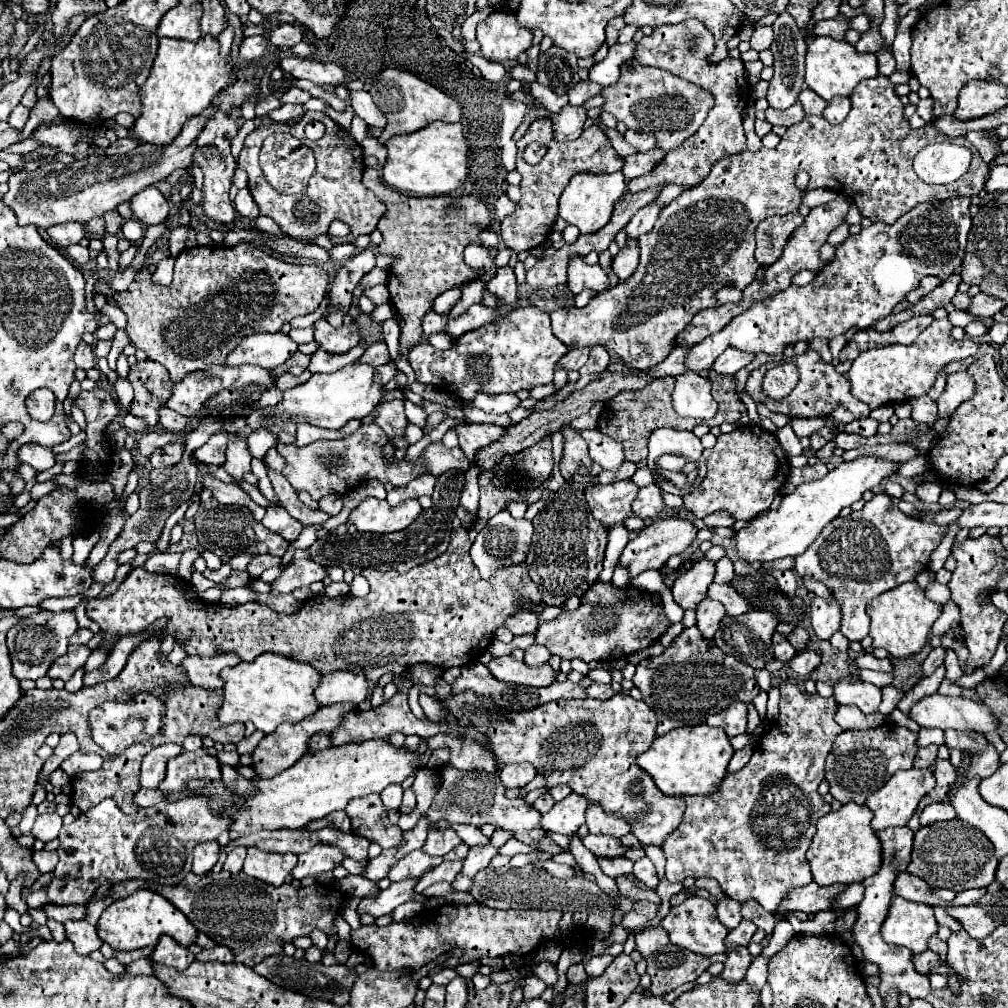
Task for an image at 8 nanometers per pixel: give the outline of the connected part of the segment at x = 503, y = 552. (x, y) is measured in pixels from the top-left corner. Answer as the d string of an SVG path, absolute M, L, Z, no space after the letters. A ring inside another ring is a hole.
M507 510L497 512L491 520L487 520L485 528L479 530L473 546L471 546L471 560L479 568L479 574L483 578L491 578L499 568L517 566L525 562L525 556L529 554L529 544L533 536L533 524L531 520L515 520Z

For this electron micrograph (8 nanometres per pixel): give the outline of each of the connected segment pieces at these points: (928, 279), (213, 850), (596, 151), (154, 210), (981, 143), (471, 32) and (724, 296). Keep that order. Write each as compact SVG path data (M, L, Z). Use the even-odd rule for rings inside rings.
M925 276L925 278L921 280L921 284L919 284L913 292L907 294L907 300L909 300L911 304L915 304L915 302L919 302L923 296L927 296L933 288L937 288L939 284L941 284L939 278L935 278L935 276Z
M217 840L211 842L203 842L199 846L195 846L193 850L193 872L195 874L207 874L215 862L217 862L217 854L219 854L219 844Z
M539 118L529 126L527 134L521 140L517 140L517 148L519 148L517 172L523 176L523 180L521 180L521 194L523 196L517 204L517 210L501 222L501 230L499 230L503 242L517 252L529 252L529 250L539 248L547 242L547 238L553 230L553 222L557 218L557 200L559 200L563 188L569 184L569 180L577 172L583 172L583 170L599 172L597 164L601 164L601 172L615 172L615 170L621 170L621 166L623 166L623 158L613 150L605 132L595 124L585 128L577 140L559 142L553 136L553 122L549 118ZM531 142L547 146L547 154L535 166L527 164L523 160L523 150Z
M149 186L131 198L131 210L143 226L155 226L165 222L169 214L169 202L155 186Z
M975 132L975 134L967 134L967 140L971 140L971 144L979 150L979 154L981 154L981 158L985 160L985 162L991 162L995 156L999 156L1001 154L1001 150L999 150L999 146L993 146L981 132Z
M485 8L485 10L481 10L481 12L473 12L473 14L463 22L463 38L465 38L465 40L475 40L475 26L477 26L481 20L485 20L489 14L491 14L489 8Z
M721 288L717 292L717 302L725 304L725 302L739 302L741 300L741 290L739 288Z

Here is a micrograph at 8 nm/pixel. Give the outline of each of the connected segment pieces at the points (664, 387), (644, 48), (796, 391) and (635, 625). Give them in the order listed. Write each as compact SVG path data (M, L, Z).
M663 376L663 378L649 382L649 386L645 386L643 390L625 390L623 394L617 394L613 400L609 400L603 406L597 428L603 434L607 434L623 444L627 460L641 462L647 458L645 456L647 454L645 438L649 438L655 428L667 426L667 428L675 428L675 430L693 430L699 424L693 418L681 418L675 414L673 402L671 402L671 390L675 388L673 384L675 384L673 376Z
M685 20L675 26L659 26L653 30L651 36L645 36L637 44L635 58L643 62L643 66L655 66L663 68L683 80L689 80L697 84L703 90L709 90L715 98L715 106L709 110L705 122L699 126L699 130L689 136L681 146L667 152L665 158L653 168L649 174L641 178L633 178L627 182L629 192L643 192L655 186L685 186L693 188L697 186L711 170L713 162L727 156L737 154L745 148L745 132L743 132L743 108L747 106L749 98L749 84L745 80L745 70L741 60L721 60L719 64L709 64L707 56L713 52L715 40L713 34L699 22L699 20Z
M807 350L807 354L803 354L803 356L795 356L793 362L799 366L799 382L797 382L797 386L793 388L793 392L791 392L787 398L783 398L783 400L773 400L773 398L767 398L767 396L763 394L763 390L761 390L765 372L771 370L775 364L765 364L765 366L753 370L753 372L749 374L745 392L749 392L755 402L767 404L767 408L769 408L771 412L779 412L779 414L785 414L785 416L791 416L791 418L803 418L803 416L807 416L807 418L817 416L817 418L819 418L819 416L831 414L835 404L843 404L847 410L851 410L851 414L853 414L857 420L869 416L871 410L851 394L851 390L849 390L849 380L847 380L843 374L839 374L833 364L823 362L817 352Z
M595 582L591 590L581 598L581 606L573 612L565 612L551 622L543 622L535 634L535 644L545 646L551 654L573 660L581 658L583 662L591 660L617 660L635 650L647 648L655 642L669 620L663 614L663 608L651 602L651 594L637 590L633 586L615 588L611 582Z

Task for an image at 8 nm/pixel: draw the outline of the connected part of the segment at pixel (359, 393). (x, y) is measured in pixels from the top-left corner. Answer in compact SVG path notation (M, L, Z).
M349 364L349 366L345 366L345 368L341 368L333 374L313 374L305 384L283 390L283 400L281 402L287 402L285 404L287 410L281 410L281 414L285 412L285 416L289 416L289 420L293 420L297 424L305 422L305 424L319 426L319 428L341 428L351 418L365 418L379 404L381 390L383 390L381 384L373 382L373 374L375 374L375 368L363 366L363 364Z

